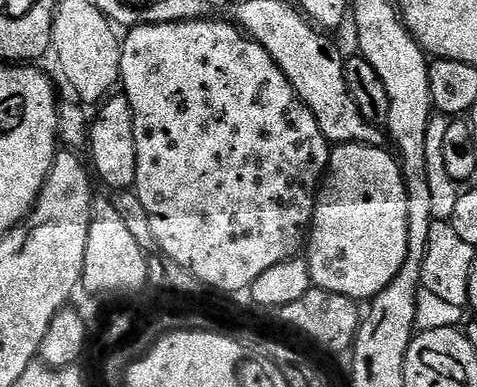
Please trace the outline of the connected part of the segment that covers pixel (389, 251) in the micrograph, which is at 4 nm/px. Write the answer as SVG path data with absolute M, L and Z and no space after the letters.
M340 144L329 153L328 169L316 196L316 211L312 217L310 233L306 239L306 261L310 268L313 287L329 290L330 292L338 292L342 296L350 296L357 300L371 300L387 288L390 280L394 280L394 276L398 276L402 264L408 259L408 221L406 220L408 193L404 187L404 175L400 173L399 161L391 153L388 155L386 151L387 149L378 146Z

